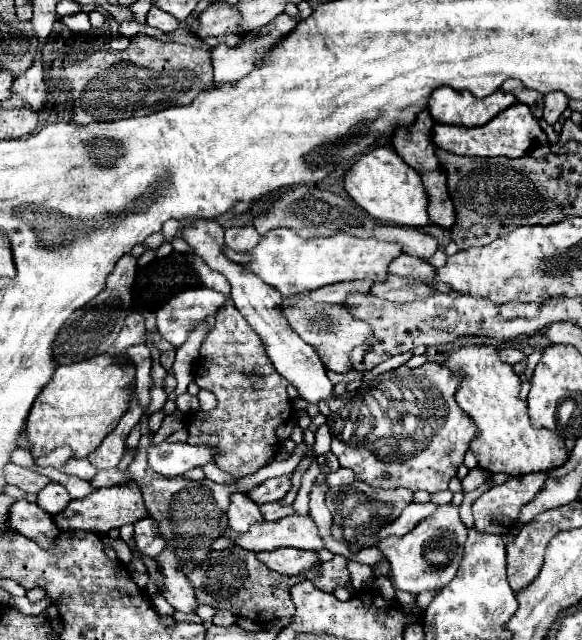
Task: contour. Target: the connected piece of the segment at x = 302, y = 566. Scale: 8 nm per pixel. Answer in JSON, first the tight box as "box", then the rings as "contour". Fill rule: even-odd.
{"box":[258,549,320,575],"contour":[[[274,549],[258,553],[258,559],[268,565],[270,569],[284,573],[284,575],[300,575],[318,567],[320,555],[316,551],[300,551],[300,549]]]}

